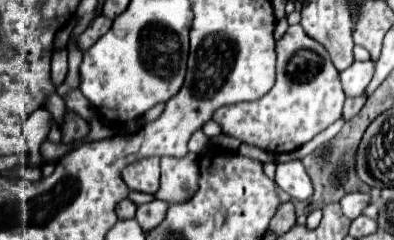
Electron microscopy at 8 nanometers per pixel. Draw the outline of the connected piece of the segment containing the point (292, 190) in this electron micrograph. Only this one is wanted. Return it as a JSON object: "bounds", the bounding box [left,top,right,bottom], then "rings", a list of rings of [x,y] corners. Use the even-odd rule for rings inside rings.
{"bounds":[276,161,314,201],"rings":[[[300,161],[290,163],[278,163],[276,167],[276,183],[292,197],[306,201],[310,193],[314,193],[314,187],[310,183],[310,177]]]}

